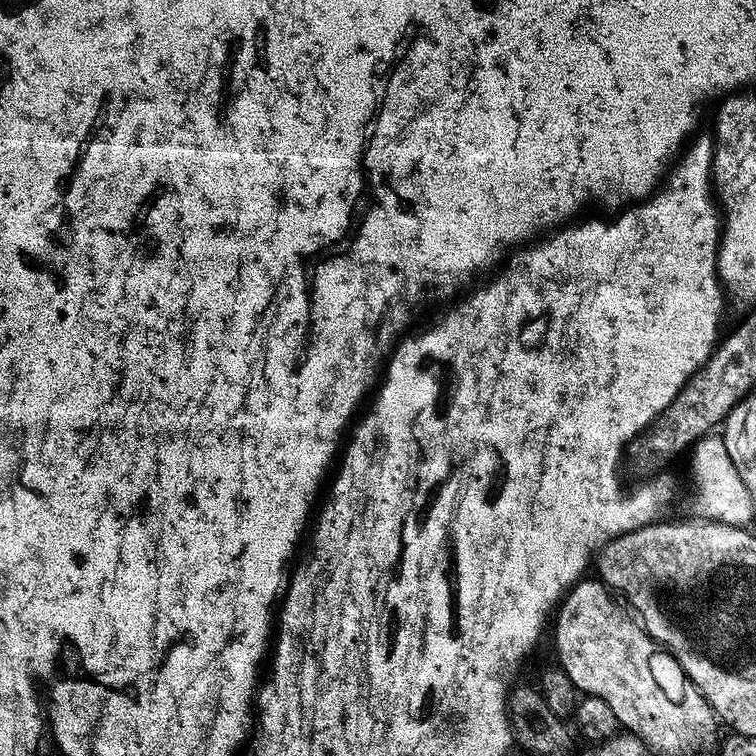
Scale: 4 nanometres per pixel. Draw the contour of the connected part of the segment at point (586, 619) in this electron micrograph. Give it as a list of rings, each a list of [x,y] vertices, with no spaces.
[[[581,579],[569,591],[560,601],[554,616],[556,656],[560,659],[557,661],[570,682],[574,682],[577,693],[606,702],[606,706],[614,710],[616,724],[644,740],[657,753],[684,752],[687,748],[694,747],[699,740],[706,739],[708,731],[718,724],[706,698],[694,687],[680,663],[664,651],[635,619],[628,620],[629,613],[611,600],[613,597],[609,589],[601,586],[595,579],[588,579]]]

